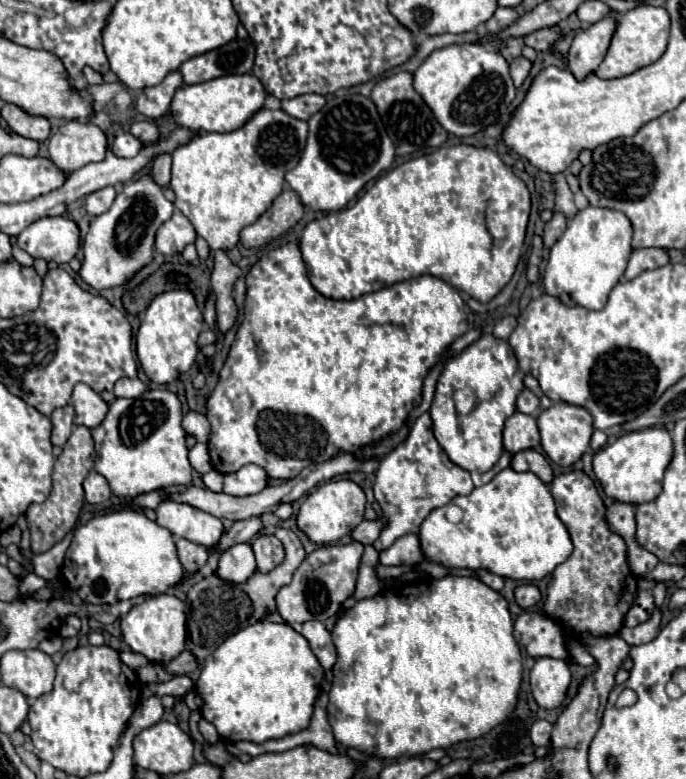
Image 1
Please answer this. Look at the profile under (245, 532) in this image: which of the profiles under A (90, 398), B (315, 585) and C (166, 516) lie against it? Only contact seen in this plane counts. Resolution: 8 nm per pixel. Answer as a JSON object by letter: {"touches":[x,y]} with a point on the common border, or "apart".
{"A":"apart","B":"apart","C":{"touches":[219,539]}}

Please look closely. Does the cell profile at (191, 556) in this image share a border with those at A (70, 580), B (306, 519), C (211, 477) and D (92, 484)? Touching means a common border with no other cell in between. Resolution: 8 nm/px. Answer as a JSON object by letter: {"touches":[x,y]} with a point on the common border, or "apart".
{"A":{"touches":[178,557]},"B":"apart","C":"apart","D":"apart"}

